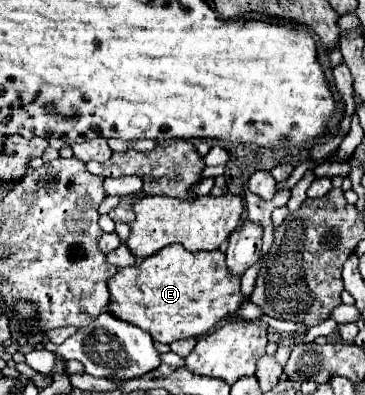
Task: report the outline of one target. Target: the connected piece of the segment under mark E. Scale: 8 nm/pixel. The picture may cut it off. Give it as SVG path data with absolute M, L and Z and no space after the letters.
M180 244L164 246L136 266L122 268L108 284L108 310L134 326L148 330L152 338L162 344L206 336L218 322L230 318L244 302L248 302L240 292L240 278L228 270L226 254L222 250L188 252Z

